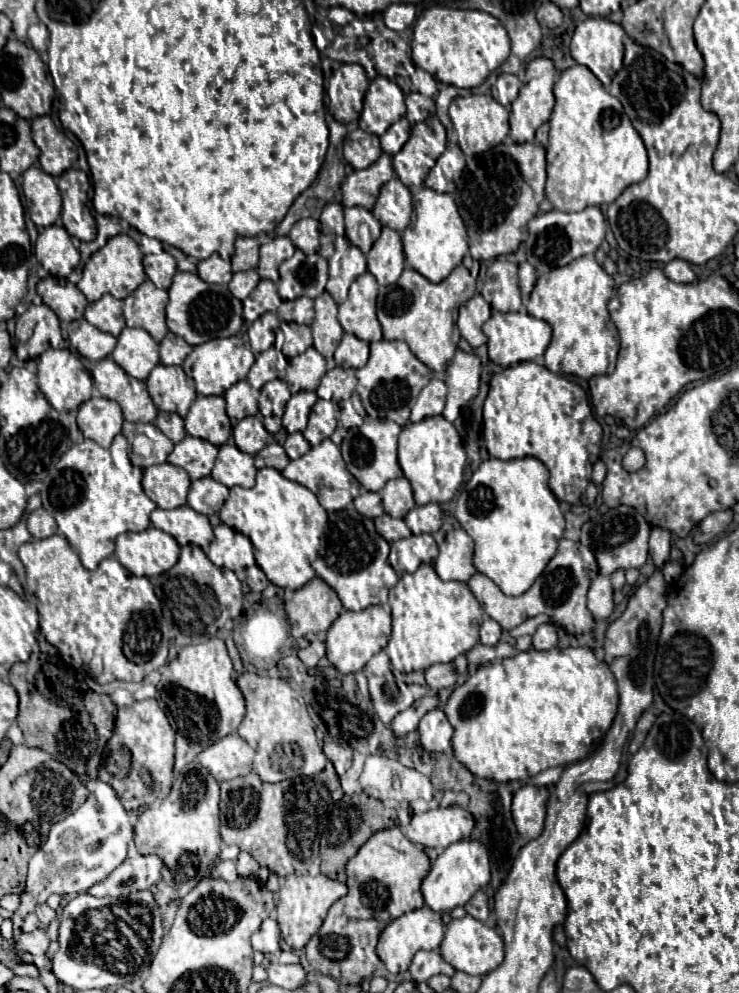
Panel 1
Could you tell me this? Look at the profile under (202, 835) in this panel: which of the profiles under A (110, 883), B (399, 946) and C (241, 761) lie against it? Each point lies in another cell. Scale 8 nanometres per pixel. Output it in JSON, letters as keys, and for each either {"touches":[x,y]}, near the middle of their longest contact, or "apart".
{"A":{"touches":[161,861]},"B":"apart","C":{"touches":[208,770]}}

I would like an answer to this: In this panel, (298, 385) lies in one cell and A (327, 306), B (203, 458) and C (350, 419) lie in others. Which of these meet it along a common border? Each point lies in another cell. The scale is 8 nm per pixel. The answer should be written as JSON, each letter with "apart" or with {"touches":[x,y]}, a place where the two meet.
{"A":{"touches":[321,353]},"B":"apart","C":"apart"}

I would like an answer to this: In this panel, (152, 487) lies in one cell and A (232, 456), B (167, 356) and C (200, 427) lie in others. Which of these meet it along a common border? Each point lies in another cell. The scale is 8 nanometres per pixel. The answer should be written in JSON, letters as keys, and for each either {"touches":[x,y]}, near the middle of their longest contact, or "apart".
{"A":"apart","B":"apart","C":"apart"}

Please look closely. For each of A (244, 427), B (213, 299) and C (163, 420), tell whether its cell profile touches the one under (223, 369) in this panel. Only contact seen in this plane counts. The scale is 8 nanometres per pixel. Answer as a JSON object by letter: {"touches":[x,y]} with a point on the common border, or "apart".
{"A":"apart","B":{"touches":[216,337]},"C":"apart"}

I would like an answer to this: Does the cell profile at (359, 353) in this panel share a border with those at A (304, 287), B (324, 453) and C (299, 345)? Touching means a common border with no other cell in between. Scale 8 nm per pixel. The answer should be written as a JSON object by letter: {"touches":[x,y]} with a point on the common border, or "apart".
{"A":"apart","B":"apart","C":"apart"}

